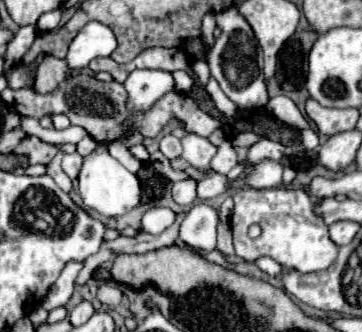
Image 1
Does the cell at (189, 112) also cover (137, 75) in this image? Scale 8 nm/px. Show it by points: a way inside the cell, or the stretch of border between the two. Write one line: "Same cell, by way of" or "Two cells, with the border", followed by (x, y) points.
Two cells, with the border (133, 119), (137, 115), (145, 115), (146, 112), (149, 112), (154, 107), (154, 104), (158, 103), (158, 100), (161, 100), (168, 92), (174, 91)

